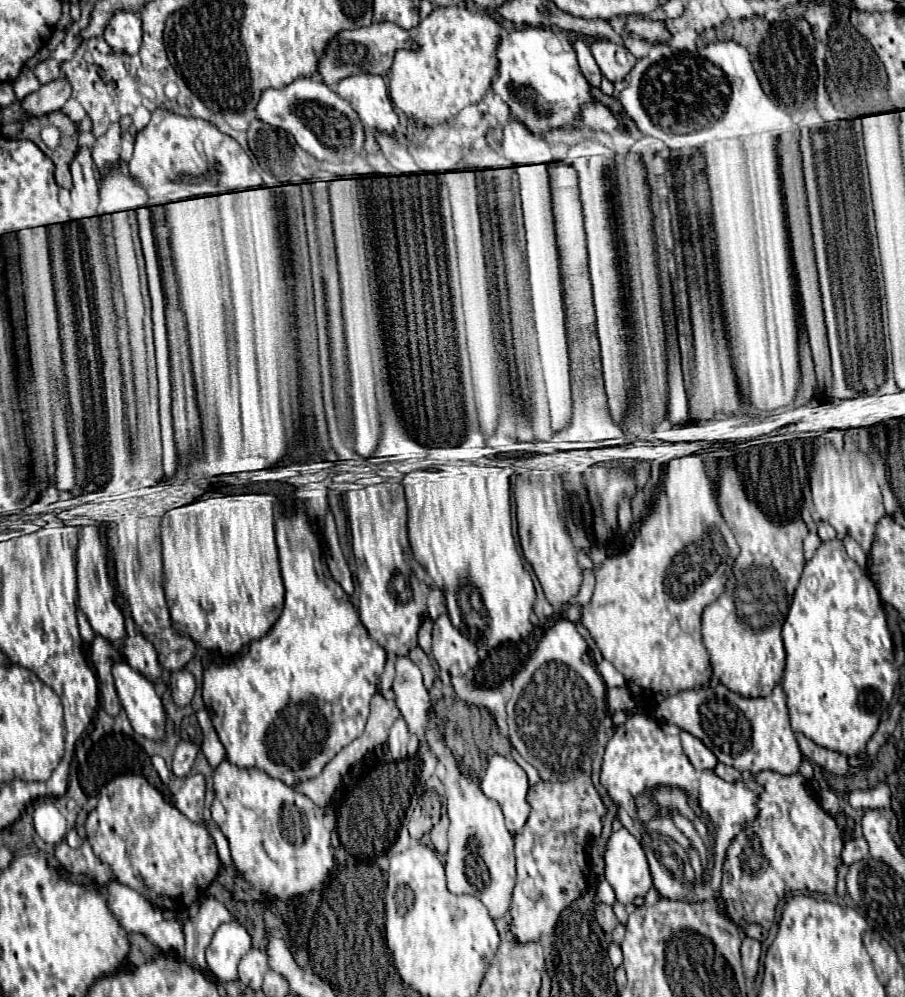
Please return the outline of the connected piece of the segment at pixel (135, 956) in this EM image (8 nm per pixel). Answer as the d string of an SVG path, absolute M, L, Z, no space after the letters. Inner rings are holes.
M131 934L131 952L129 952L129 960L133 966L141 966L149 960L153 960L153 956L157 952L161 952L153 942L149 942L143 934Z

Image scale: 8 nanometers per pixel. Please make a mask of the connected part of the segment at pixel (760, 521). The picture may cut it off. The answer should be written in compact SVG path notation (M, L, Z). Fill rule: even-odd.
M729 466L719 480L719 510L733 530L741 552L735 558L727 592L709 604L701 616L703 646L711 662L711 680L703 688L723 684L745 698L769 696L785 670L781 626L805 566L803 538L809 530L801 518L783 526L773 524L755 504L749 504L735 468Z

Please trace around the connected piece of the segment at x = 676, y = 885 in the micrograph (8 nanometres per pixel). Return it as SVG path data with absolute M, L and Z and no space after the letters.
M643 842L643 850L645 850L645 856L649 860L649 870L651 870L651 878L653 878L653 888L659 892L661 898L671 898L671 900L679 900L679 898L685 898L687 894L691 894L691 888L687 888L685 884L677 882L671 872L667 868L663 868L651 848L649 842Z

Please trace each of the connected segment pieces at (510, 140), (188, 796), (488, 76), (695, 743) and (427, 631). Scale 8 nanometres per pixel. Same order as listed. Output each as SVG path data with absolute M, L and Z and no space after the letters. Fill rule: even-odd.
M509 120L503 128L503 142L501 142L505 158L515 164L551 164L553 152L551 146L541 138L533 136L525 124L519 120Z
M201 774L187 776L181 790L175 796L175 806L189 820L203 824L203 804L205 804L205 780Z
M445 6L435 8L431 16L421 20L417 30L413 30L413 40L417 40L417 50L397 50L395 62L391 66L389 78L389 96L393 106L401 110L405 116L413 118L419 128L437 126L453 120L465 106L477 104L489 90L489 84L497 72L497 60L493 60L493 48L497 44L497 36L501 34L501 26L487 14L469 8Z
M681 730L681 744L683 744L683 750L695 768L715 768L715 764L717 764L715 754L699 738Z
M425 618L419 628L419 646L425 650L425 654L431 654L431 630L433 630L433 620Z

